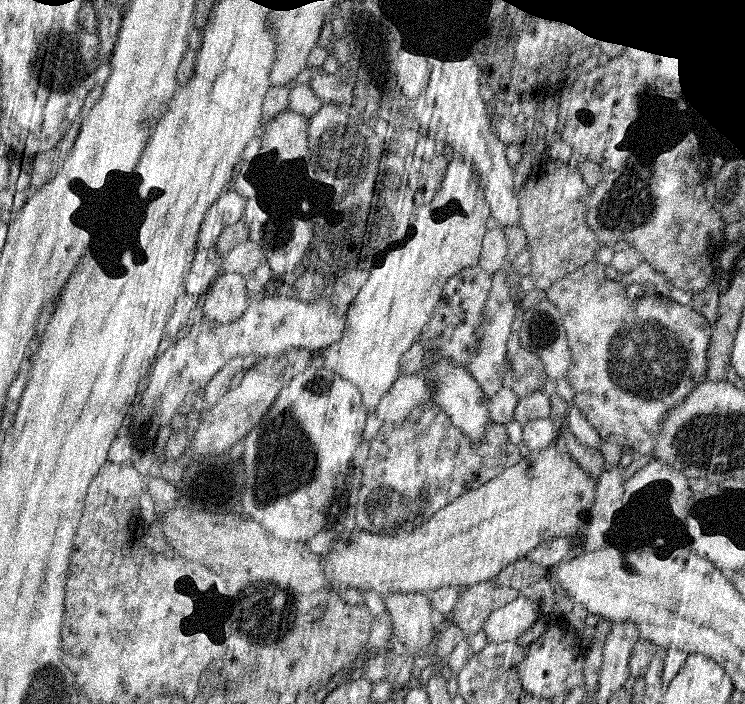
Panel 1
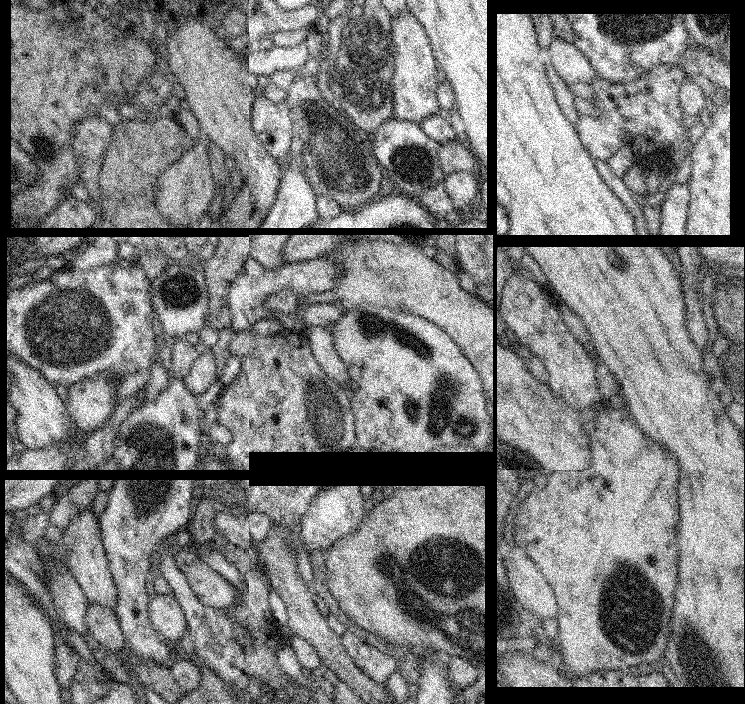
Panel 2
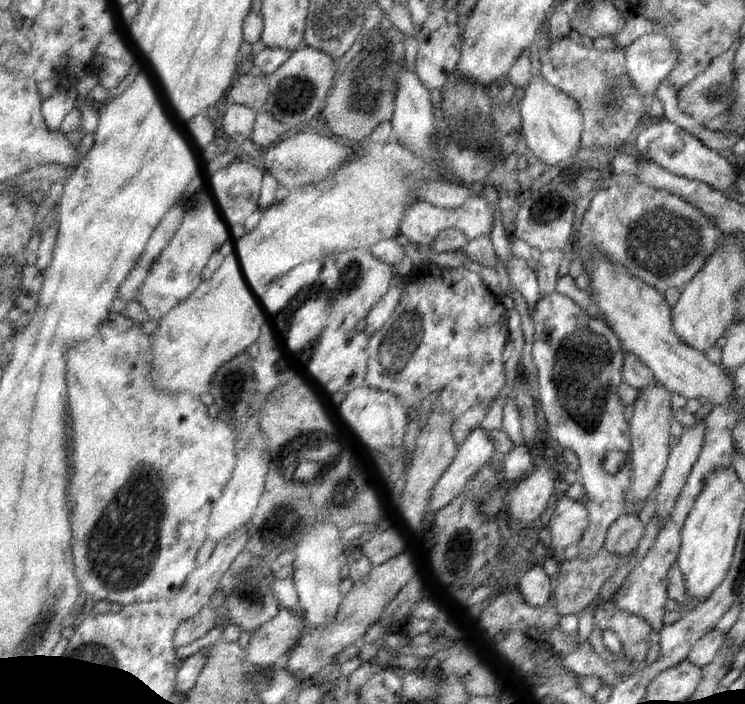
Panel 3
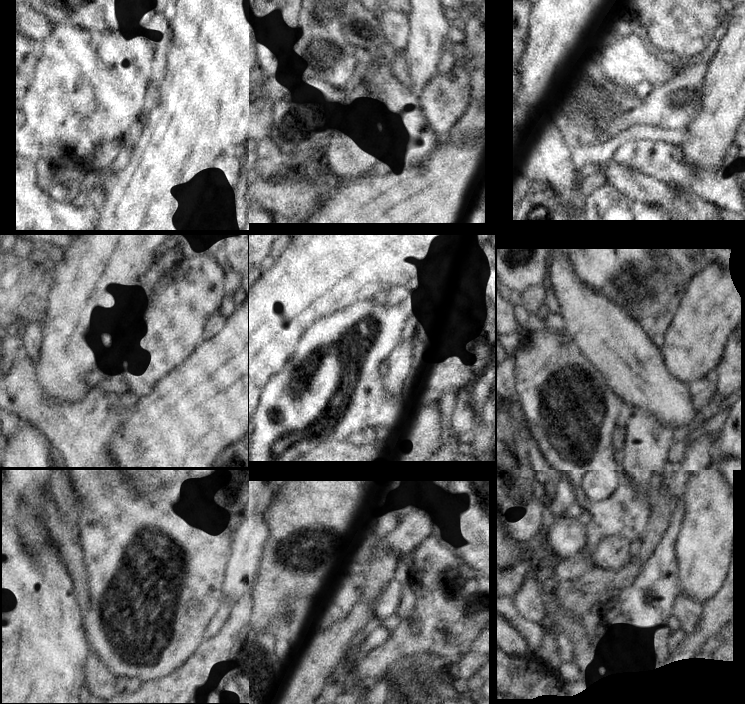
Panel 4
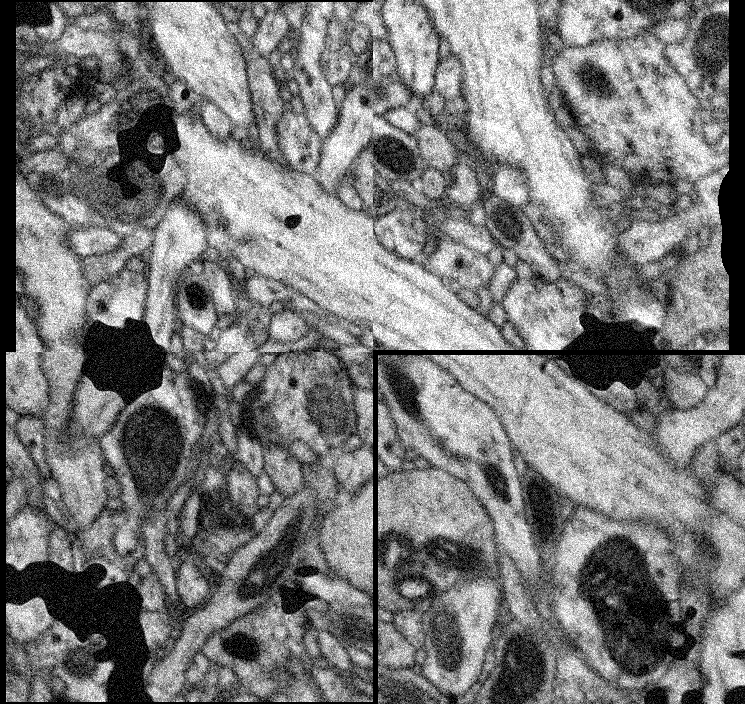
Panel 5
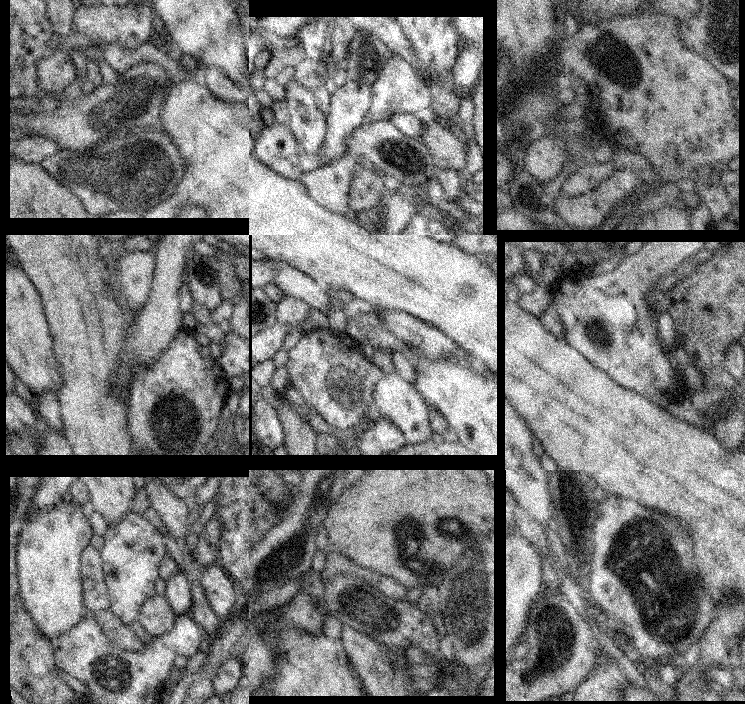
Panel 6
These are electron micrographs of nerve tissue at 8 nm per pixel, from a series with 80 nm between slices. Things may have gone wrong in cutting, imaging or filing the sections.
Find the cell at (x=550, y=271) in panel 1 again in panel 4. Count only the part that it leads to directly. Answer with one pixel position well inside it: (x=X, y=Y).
(x=587, y=106)

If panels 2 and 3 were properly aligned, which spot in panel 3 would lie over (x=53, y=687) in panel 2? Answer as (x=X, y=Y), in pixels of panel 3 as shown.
(x=681, y=593)

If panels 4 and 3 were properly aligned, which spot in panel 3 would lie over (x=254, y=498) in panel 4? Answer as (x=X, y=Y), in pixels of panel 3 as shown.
(x=261, y=407)

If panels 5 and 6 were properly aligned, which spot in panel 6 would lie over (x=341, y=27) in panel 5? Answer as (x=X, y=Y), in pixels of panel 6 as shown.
(x=321, y=33)

